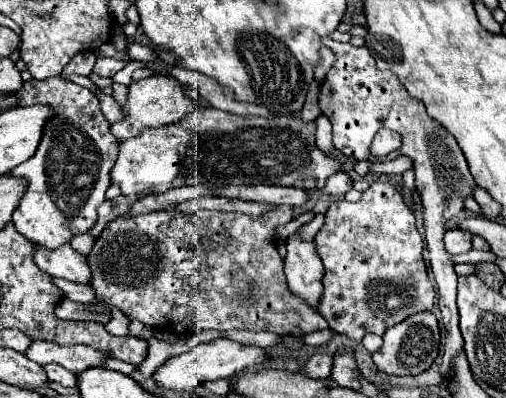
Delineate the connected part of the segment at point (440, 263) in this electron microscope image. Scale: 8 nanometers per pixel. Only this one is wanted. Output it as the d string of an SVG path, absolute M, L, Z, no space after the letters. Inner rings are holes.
M331 37L321 39L323 45L327 45L335 53L335 63L327 71L321 93L319 93L319 109L323 115L329 117L333 123L333 145L343 155L353 157L355 161L386 161L394 158L394 153L407 155L413 161L415 171L415 189L421 197L423 205L423 223L425 223L425 241L429 249L429 261L431 271L439 287L439 307L443 313L443 325L445 325L445 355L441 363L443 377L449 375L449 363L463 349L463 337L459 331L459 311L457 308L457 279L455 275L455 263L453 257L443 247L443 235L445 235L445 223L451 219L451 215L457 215L457 207L461 197L471 197L475 189L475 181L469 173L467 161L463 151L459 149L457 141L451 137L451 133L431 119L427 111L423 109L423 103L413 99L403 85L399 85L399 79L393 73L379 71L375 65L375 59L371 57L367 47L355 47L351 43L337 43ZM379 129L393 129L401 135L403 147L399 151L392 152L384 157L374 157L369 153L371 139ZM449 201L453 201L453 209L449 209Z

